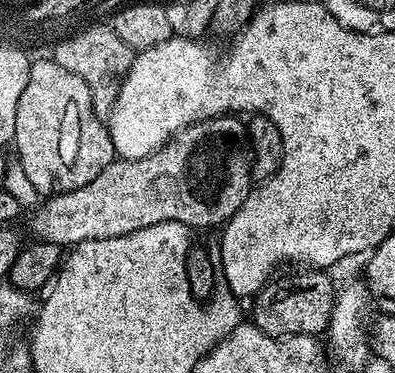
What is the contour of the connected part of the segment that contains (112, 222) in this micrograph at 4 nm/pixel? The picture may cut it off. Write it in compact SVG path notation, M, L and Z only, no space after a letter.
M231 114L215 115L213 119L189 123L146 157L113 159L110 165L106 165L106 169L102 169L102 173L98 173L98 177L94 177L94 181L90 181L90 185L82 185L82 189L47 196L41 202L44 204L32 215L32 231L37 240L54 242L61 249L71 249L82 241L122 237L162 221L185 223L189 229L219 228L242 206L253 186L252 149L245 120Z

